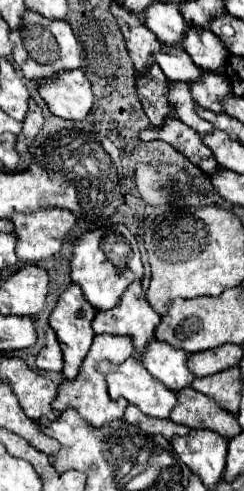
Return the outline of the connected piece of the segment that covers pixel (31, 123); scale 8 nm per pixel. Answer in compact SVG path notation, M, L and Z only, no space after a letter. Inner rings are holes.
M34 99L28 101L30 109L26 113L26 119L24 119L24 129L22 133L18 135L18 143L16 143L16 151L20 155L26 155L28 153L28 147L32 145L32 141L36 139L36 135L40 133L42 125L44 125L44 117L42 117L42 109L38 107L38 103Z

